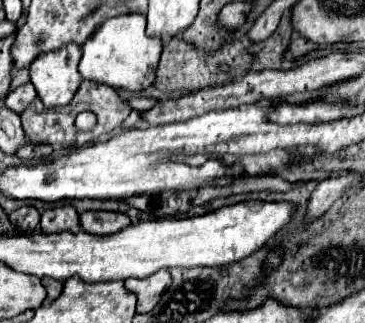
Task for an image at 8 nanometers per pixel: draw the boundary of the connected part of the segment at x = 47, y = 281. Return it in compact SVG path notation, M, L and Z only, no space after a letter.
M42 278L42 284L44 284L44 288L48 290L48 296L46 296L44 304L50 304L50 302L54 302L54 300L60 296L60 292L62 292L62 286L64 286L60 280L52 280L52 278Z

